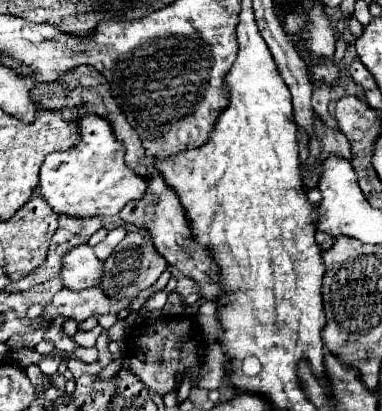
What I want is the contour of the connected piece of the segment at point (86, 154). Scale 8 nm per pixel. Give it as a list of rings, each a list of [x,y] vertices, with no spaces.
[[[85,113],[81,117],[81,141],[73,145],[67,151],[49,153],[41,165],[41,195],[45,195],[47,203],[53,207],[53,211],[59,211],[59,215],[67,213],[73,217],[93,217],[93,215],[117,215],[129,201],[141,199],[145,195],[145,189],[149,185],[149,179],[133,173],[123,161],[123,143],[117,141],[111,123],[105,117],[99,117],[95,113]]]

